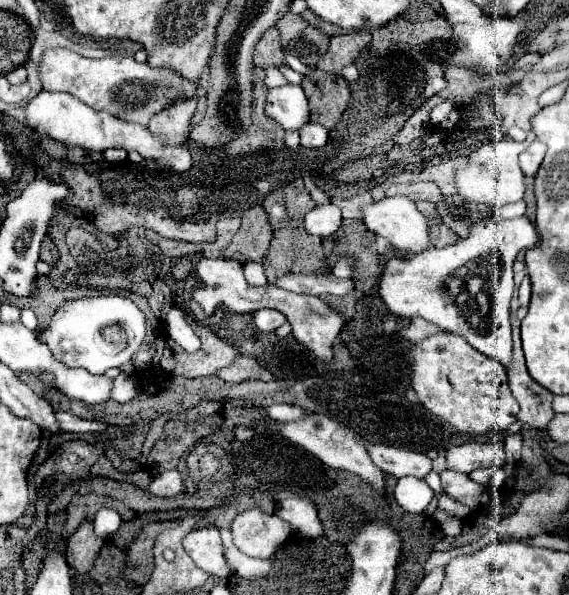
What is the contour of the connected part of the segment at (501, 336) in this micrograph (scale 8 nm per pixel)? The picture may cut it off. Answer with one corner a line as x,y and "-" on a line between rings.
497,215
471,227
467,239
443,249
429,249
415,257
395,257
385,263
375,285
375,293
387,309
399,317
421,317
437,327
457,333
479,353
511,367
511,315
513,261
521,249
535,247
539,235
535,225
523,215
503,221

